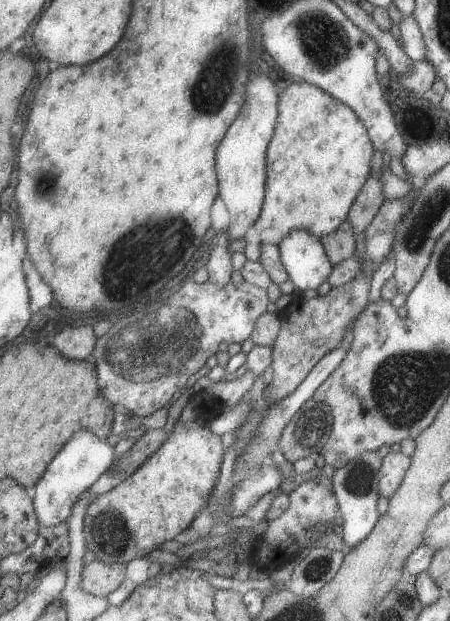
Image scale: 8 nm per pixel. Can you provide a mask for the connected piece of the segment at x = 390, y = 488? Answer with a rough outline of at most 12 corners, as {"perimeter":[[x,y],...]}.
{"perimeter":[[398,451],[382,457],[378,495],[400,486],[411,457]]}

